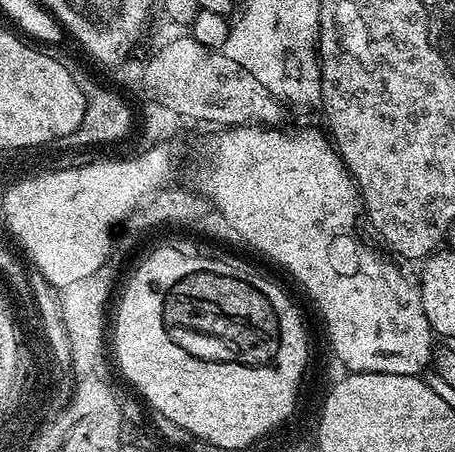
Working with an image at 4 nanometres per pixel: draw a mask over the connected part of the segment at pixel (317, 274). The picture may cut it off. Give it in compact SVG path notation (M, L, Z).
M234 125L221 128L208 141L206 146L206 172L204 172L204 189L212 192L212 197L220 201L220 210L224 216L225 226L232 229L244 241L249 241L264 257L269 257L276 265L281 265L306 292L312 296L314 304L320 308L324 316L324 325L328 328L328 341L336 352L336 357L345 365L348 373L385 373L386 375L406 375L415 377L423 374L423 369L433 360L432 340L434 334L430 323L424 314L422 299L420 298L420 286L412 281L395 265L397 262L391 256L383 257L376 250L378 241L370 232L368 214L364 212L364 201L360 198L360 190L356 188L352 174L344 166L339 153L336 152L333 142L323 132L316 129L300 129L297 133L287 133L284 127L265 127L263 125Z

